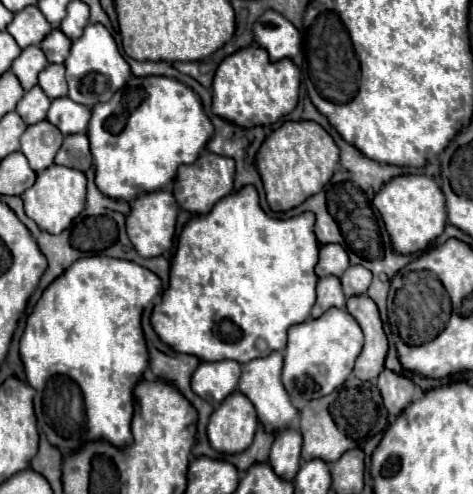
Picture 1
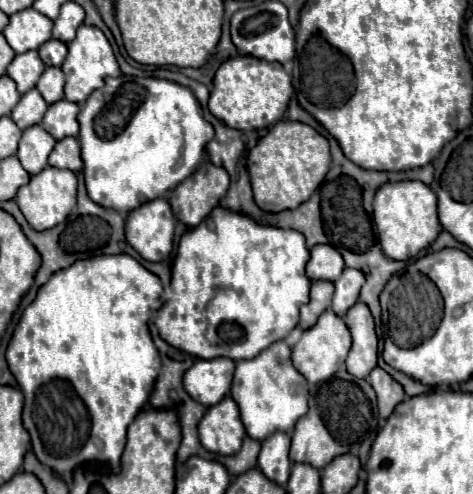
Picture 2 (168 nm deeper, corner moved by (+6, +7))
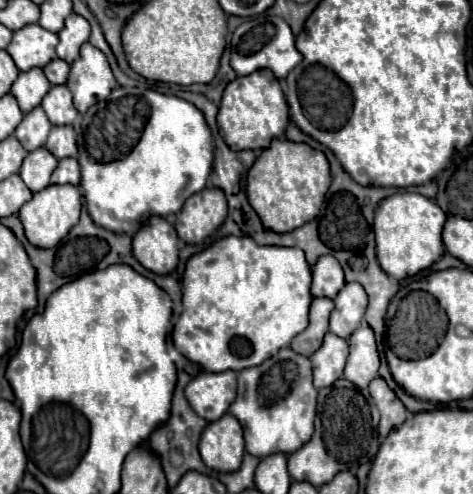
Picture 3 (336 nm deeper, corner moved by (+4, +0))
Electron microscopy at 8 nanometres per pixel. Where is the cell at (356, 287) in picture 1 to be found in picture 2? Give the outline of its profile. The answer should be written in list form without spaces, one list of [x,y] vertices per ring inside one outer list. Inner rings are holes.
[[[344,268],[340,278],[334,282],[336,292],[332,298],[332,310],[340,316],[346,314],[346,310],[358,300],[362,284],[364,284],[364,272],[356,268]]]

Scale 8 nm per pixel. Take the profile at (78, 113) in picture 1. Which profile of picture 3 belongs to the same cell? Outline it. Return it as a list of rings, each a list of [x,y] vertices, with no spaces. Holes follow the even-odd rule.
[[[52,127],[48,141],[44,145],[56,159],[78,157],[76,149],[76,133],[72,127]]]

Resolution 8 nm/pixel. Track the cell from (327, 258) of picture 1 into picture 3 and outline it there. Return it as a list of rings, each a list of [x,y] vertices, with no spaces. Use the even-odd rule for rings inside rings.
[[[324,255],[312,267],[312,295],[334,299],[346,285],[340,263],[332,255]]]

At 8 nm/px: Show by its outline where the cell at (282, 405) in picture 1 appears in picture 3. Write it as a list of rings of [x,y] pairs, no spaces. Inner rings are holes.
[[[290,347],[278,351],[278,355],[266,359],[258,367],[248,367],[246,371],[238,373],[238,397],[230,405],[230,413],[242,423],[246,451],[258,459],[264,459],[272,453],[290,455],[302,447],[302,443],[310,441],[314,433],[314,415],[316,415],[316,387],[312,385],[312,365],[310,359],[304,355],[294,353]]]

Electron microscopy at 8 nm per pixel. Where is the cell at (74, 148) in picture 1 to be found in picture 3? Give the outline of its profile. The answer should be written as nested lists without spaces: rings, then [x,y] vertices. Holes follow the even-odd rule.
[[[62,159],[56,167],[56,171],[52,173],[52,183],[54,185],[80,185],[80,167],[76,159]]]

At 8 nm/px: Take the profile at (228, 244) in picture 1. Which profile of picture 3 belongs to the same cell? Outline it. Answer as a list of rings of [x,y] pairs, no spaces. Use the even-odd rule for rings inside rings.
[[[226,237],[186,263],[184,311],[174,325],[174,347],[210,373],[260,365],[308,327],[310,267],[298,247],[260,247],[250,237]]]

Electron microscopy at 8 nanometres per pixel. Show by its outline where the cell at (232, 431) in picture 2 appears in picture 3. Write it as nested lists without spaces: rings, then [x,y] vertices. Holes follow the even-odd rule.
[[[226,413],[222,419],[208,423],[200,437],[200,455],[212,471],[232,473],[240,469],[244,457],[244,437],[234,415]]]

